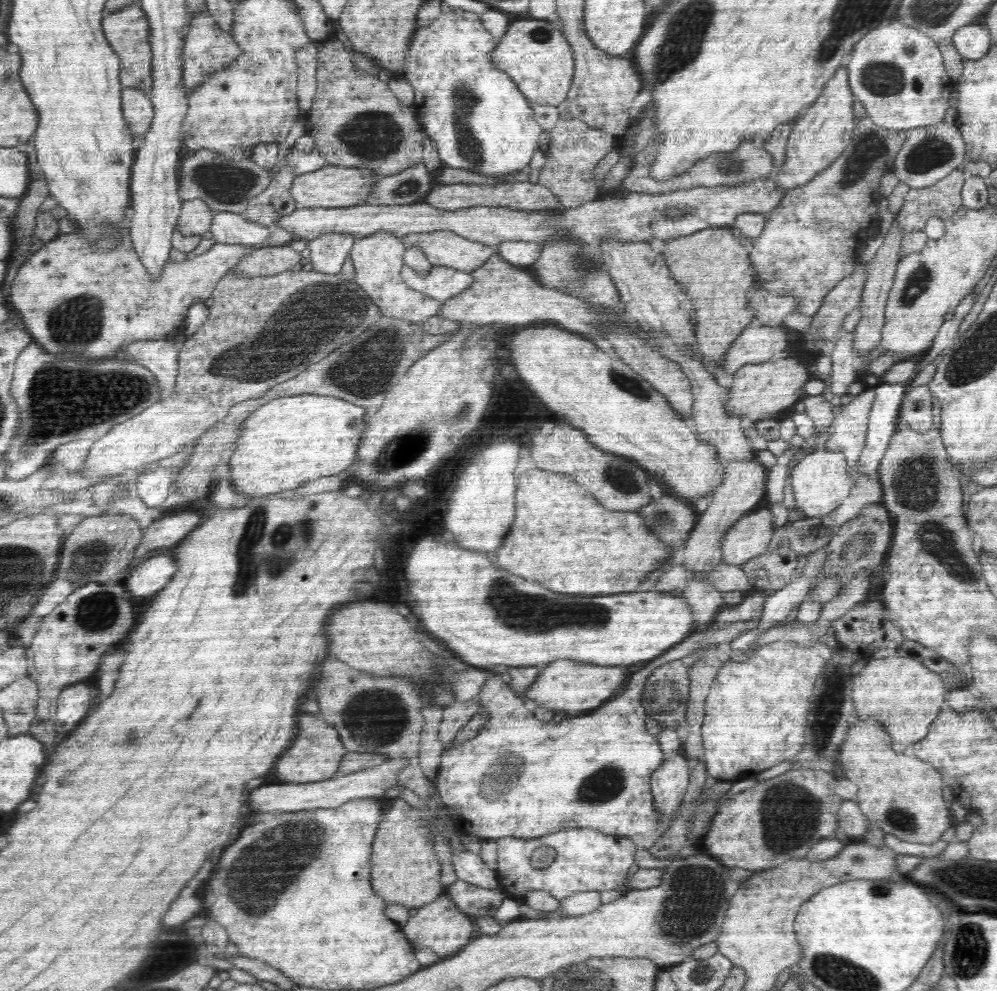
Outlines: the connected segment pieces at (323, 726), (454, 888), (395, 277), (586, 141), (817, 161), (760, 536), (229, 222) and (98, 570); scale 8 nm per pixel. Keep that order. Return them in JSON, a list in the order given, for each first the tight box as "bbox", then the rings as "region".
[{"bbox":[274,712,348,784],"region":[[[304,712],[304,714],[298,714],[298,736],[294,738],[292,746],[274,764],[274,776],[278,780],[294,782],[294,784],[330,779],[334,773],[337,773],[342,757],[346,754],[348,751],[341,743],[339,732],[324,720]]]},{"bbox":[446,879,506,919],"region":[[[460,879],[447,886],[446,894],[460,911],[472,919],[481,916],[494,917],[497,908],[506,897],[500,888],[480,888]]]},{"bbox":[350,231,442,323],"region":[[[384,231],[356,240],[350,256],[354,262],[353,282],[366,291],[371,302],[382,311],[383,316],[417,323],[420,320],[426,320],[429,316],[434,316],[442,308],[442,303],[430,298],[427,294],[411,290],[404,283],[401,278],[401,271],[405,266],[404,251],[402,238],[394,237],[392,233],[384,233]]]},{"bbox":[538,118,617,209],"region":[[[576,118],[559,119],[550,134],[548,149],[544,152],[547,161],[538,176],[539,184],[551,190],[566,209],[575,209],[599,198],[594,168],[616,146],[617,136],[592,128]]]},{"bbox":[773,68,857,193],"region":[[[840,68],[834,78],[826,82],[822,94],[793,122],[793,129],[786,145],[786,158],[773,175],[773,181],[781,192],[788,193],[798,186],[808,184],[818,172],[828,168],[836,158],[840,158],[850,144],[857,122],[854,117],[853,102],[856,100],[848,82],[848,72]]]},{"bbox":[722,508,774,567],"region":[[[760,508],[746,513],[722,538],[722,562],[739,567],[764,554],[774,531],[774,516],[770,509]]]},{"bbox":[209,212,270,247],"region":[[[224,212],[215,213],[209,232],[214,235],[216,243],[248,247],[266,243],[270,227],[248,222],[240,213]]]},{"bbox":[56,513,142,587],"region":[[[104,513],[84,518],[71,535],[63,538],[56,577],[65,577],[78,587],[94,581],[102,584],[104,580],[124,578],[135,563],[133,552],[142,538],[142,530],[138,522],[127,514]]]}]

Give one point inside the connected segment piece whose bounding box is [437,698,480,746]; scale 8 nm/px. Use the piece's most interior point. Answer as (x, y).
(455, 716)

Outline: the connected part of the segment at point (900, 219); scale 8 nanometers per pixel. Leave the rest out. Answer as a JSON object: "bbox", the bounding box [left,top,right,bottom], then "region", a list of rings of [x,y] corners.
{"bbox":[895,168,966,235],"region":[[[962,168],[950,172],[948,176],[938,180],[932,186],[920,189],[910,189],[906,195],[905,202],[899,214],[895,218],[898,223],[898,229],[902,231],[902,235],[915,231],[924,231],[926,222],[931,217],[938,217],[944,221],[950,219],[956,212],[963,207],[961,190],[966,178],[962,175]]]}

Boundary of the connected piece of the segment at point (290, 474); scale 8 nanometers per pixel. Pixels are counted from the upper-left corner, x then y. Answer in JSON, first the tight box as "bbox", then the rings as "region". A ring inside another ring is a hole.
{"bbox":[224,394,369,496],"region":[[[296,394],[267,402],[242,424],[224,478],[230,480],[238,492],[268,496],[298,488],[320,476],[338,474],[356,459],[356,448],[369,414],[354,403],[317,394]]]}

